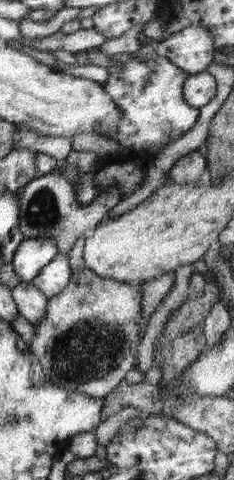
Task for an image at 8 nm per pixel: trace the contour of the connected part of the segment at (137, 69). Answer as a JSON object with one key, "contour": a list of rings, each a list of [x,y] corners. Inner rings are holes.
{"contour":[[[158,54],[144,58],[132,56],[130,62],[111,66],[108,72],[108,80],[104,83],[106,92],[113,97],[123,114],[121,122],[104,134],[118,142],[122,148],[110,156],[108,161],[143,162],[146,169],[162,147],[178,140],[198,120],[199,108],[186,103],[182,95],[184,82],[190,74],[178,68],[168,57]],[[153,145],[154,149],[148,149]]]}

